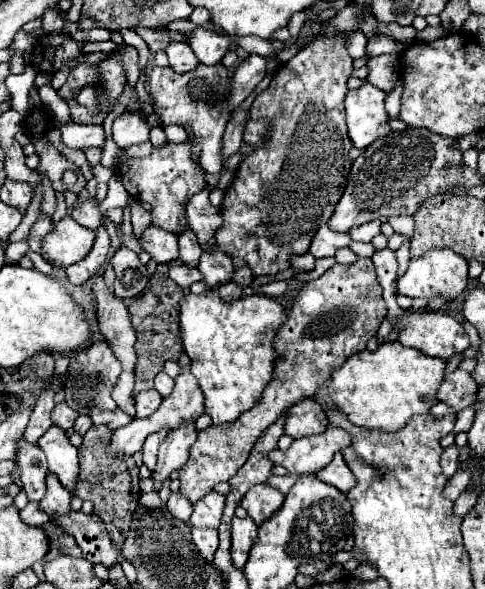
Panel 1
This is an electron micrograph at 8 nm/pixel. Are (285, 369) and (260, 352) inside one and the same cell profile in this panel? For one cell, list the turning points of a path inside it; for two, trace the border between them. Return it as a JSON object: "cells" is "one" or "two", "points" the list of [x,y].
{"cells":"two","points":[[224,424],[235,422],[244,412],[258,404],[262,399],[264,388],[274,379],[278,355],[273,341],[281,325],[286,323],[288,309]]}

